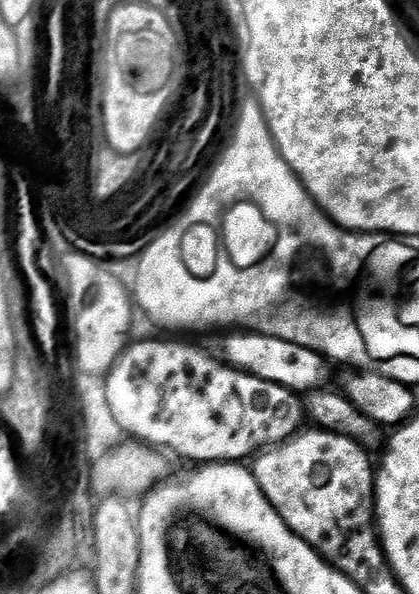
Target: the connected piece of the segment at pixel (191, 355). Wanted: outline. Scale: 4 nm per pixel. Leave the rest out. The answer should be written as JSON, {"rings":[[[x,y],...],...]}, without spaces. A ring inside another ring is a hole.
{"rings":[[[143,340],[134,344],[105,376],[110,419],[115,419],[131,435],[128,437],[168,453],[176,452],[187,460],[199,460],[195,462],[243,462],[246,456],[254,457],[260,450],[290,440],[300,431],[299,423],[305,420],[304,401],[280,384],[265,382],[222,359],[214,360],[191,344],[174,344],[171,340]]]}

